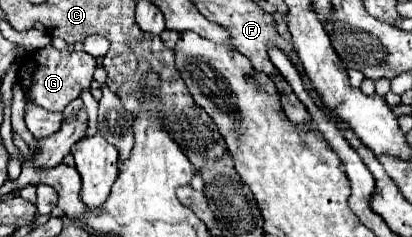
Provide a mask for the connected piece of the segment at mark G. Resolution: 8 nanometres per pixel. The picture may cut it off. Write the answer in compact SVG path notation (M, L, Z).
M47 45L43 49L29 53L21 61L17 81L21 83L27 101L33 101L35 105L39 105L47 111L63 111L73 99L77 99L81 95L81 91L91 87L95 65L97 65L97 61L91 55L87 55L85 51L75 51L75 49L59 51L53 45Z

